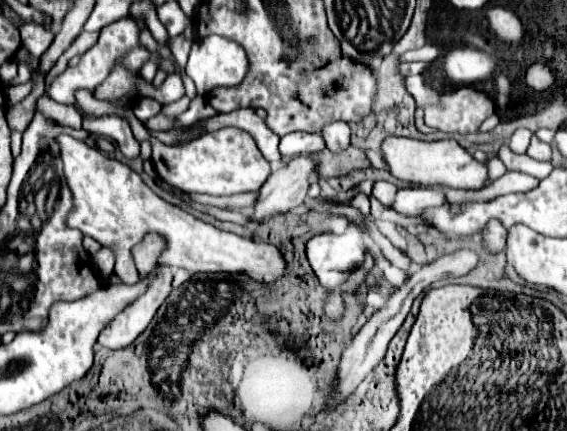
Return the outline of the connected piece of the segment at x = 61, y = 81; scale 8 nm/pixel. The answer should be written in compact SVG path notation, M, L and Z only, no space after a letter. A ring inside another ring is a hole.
M123 17L121 21L115 21L111 25L107 25L105 29L101 29L99 41L95 47L91 47L85 55L81 55L79 65L77 67L67 67L63 73L59 73L51 85L45 89L45 95L51 97L57 103L65 103L65 105L75 105L75 97L73 93L77 89L89 89L93 91L101 81L105 81L105 77L111 73L115 61L123 61L123 65L131 71L131 73L139 73L141 65L151 57L151 53L145 47L139 47L139 27L135 25L135 21L131 17Z

